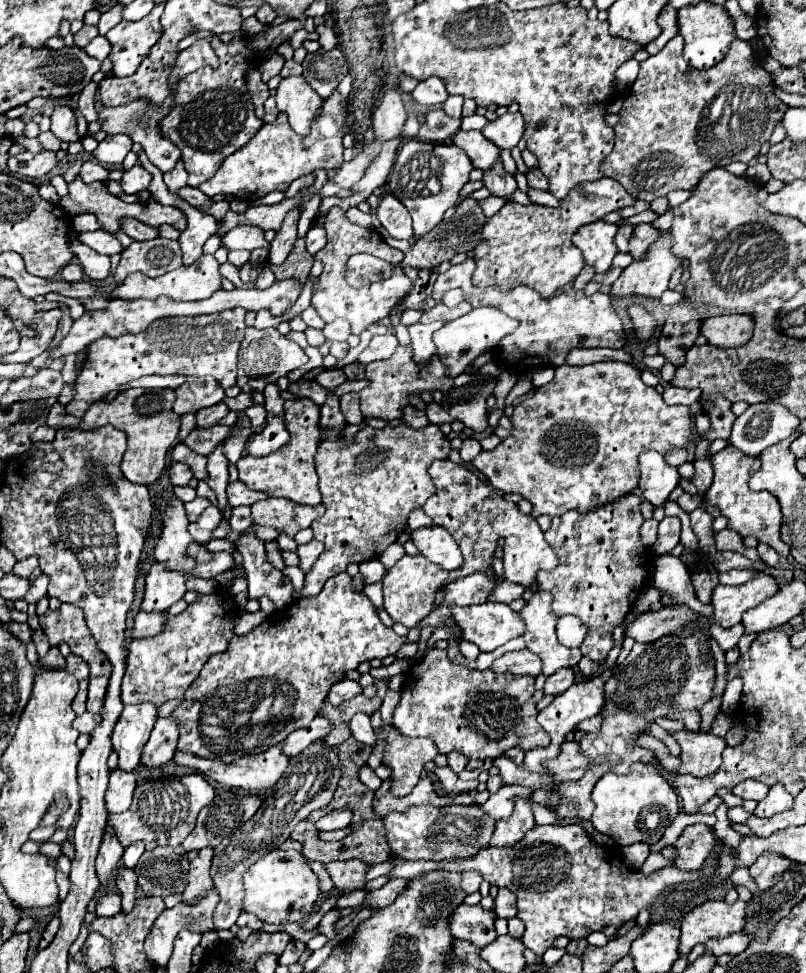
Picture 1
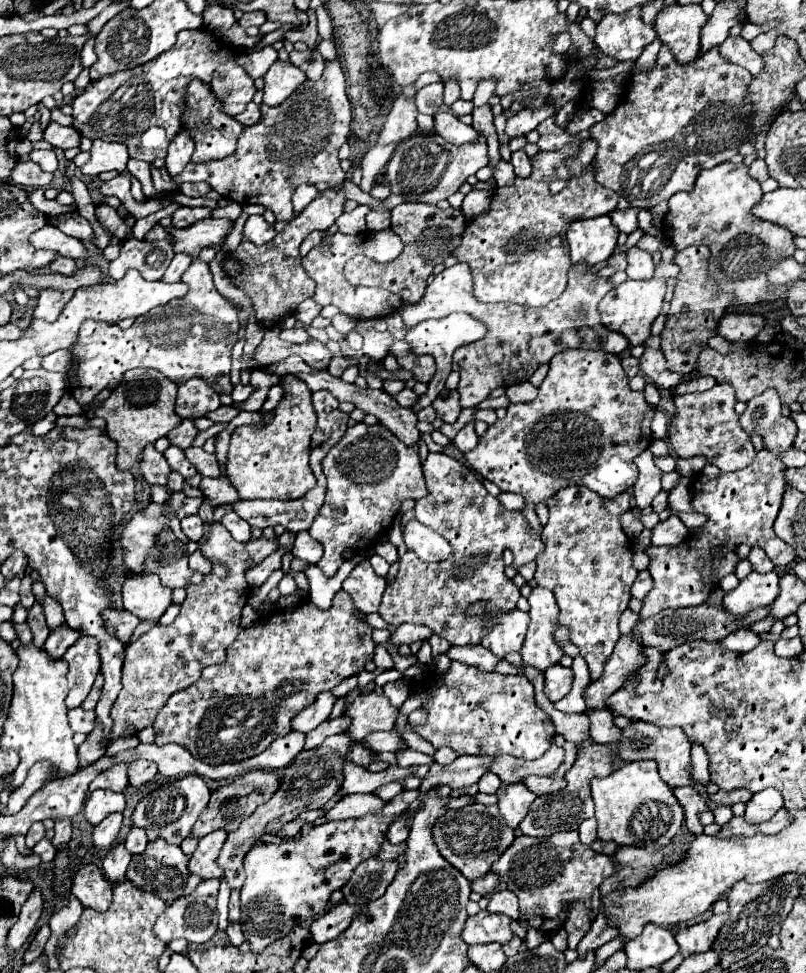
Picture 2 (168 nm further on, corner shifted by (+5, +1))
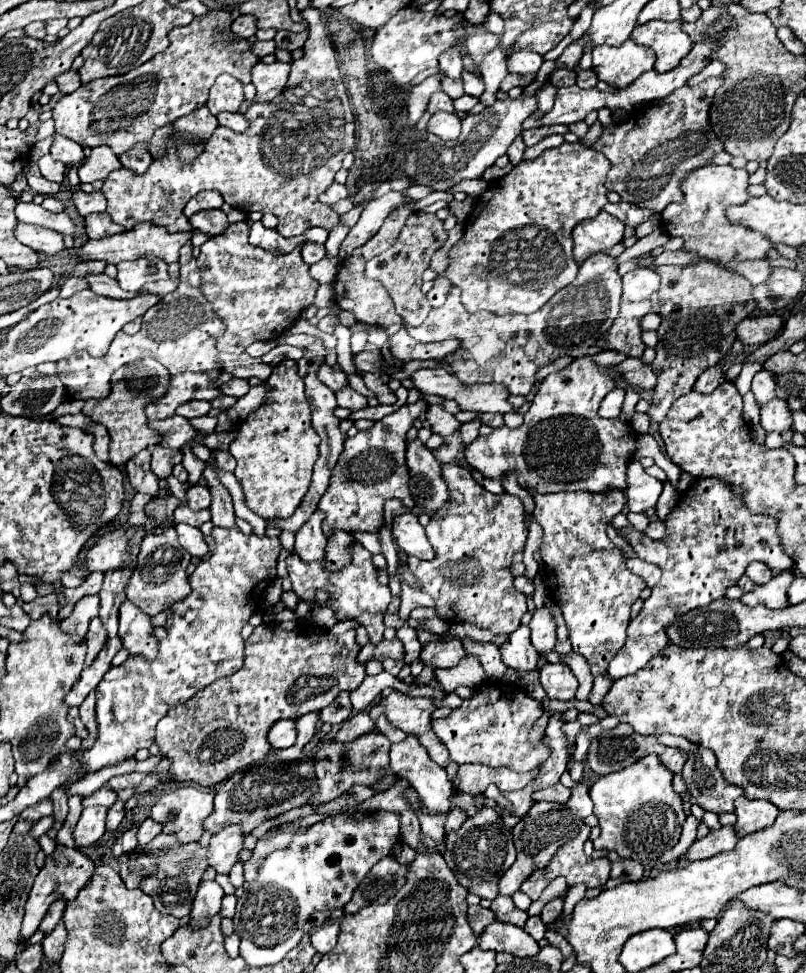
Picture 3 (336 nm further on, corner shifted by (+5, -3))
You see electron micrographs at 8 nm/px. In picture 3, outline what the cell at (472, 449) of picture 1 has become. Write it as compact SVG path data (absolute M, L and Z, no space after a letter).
M479 418L461 424L461 438L463 438L463 444L465 444L465 446L471 444L471 442L479 436L479 428L481 428L481 420L479 420Z

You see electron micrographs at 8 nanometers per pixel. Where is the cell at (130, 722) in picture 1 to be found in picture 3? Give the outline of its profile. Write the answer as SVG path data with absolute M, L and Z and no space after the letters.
M103 786L95 794L87 796L83 800L83 806L105 806L105 808L109 808L115 800L117 800L117 794L113 790L107 790L107 786Z

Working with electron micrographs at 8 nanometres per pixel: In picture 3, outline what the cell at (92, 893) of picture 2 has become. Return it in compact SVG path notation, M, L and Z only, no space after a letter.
M57 846L55 852L51 856L47 856L45 860L45 866L39 870L39 876L35 878L35 884L29 892L29 900L25 904L25 918L23 918L23 928L21 928L21 936L27 940L29 936L35 934L39 922L43 920L43 916L47 914L49 906L57 900L57 898L63 898L63 900L73 900L77 896L77 892L81 890L81 886L85 886L85 882L93 876L95 872L95 864L85 856L81 854L79 850L75 848L65 848L65 846Z

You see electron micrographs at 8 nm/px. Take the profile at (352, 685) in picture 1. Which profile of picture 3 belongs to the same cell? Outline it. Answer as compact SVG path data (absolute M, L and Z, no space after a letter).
M279 720L271 726L271 730L267 732L267 742L271 744L271 750L283 750L289 748L295 740L295 722L291 720Z

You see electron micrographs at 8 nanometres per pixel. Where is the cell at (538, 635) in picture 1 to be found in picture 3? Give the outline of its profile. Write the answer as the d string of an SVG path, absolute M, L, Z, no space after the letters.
M539 608L533 612L533 618L529 622L531 628L531 644L535 646L537 652L549 652L553 650L557 642L557 626L555 620L549 614L549 608Z

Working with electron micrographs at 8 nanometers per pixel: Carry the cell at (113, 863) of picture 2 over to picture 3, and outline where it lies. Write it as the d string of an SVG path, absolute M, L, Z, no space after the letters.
M129 828L129 830L115 842L115 846L113 846L113 856L115 856L115 860L117 860L121 854L125 854L127 850L135 850L135 846L137 846L137 828Z

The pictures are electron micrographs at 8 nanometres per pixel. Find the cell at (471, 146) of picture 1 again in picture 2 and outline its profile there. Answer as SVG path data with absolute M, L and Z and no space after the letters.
M451 112L435 114L435 132L441 138L445 138L445 142L449 142L449 144L465 144L465 142L477 142L479 140L479 132L473 126L463 124Z

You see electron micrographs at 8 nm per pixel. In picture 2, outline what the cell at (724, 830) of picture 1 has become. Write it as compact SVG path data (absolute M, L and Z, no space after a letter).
M633 722L629 728L623 730L623 738L615 744L615 754L619 758L623 758L625 762L633 762L633 760L657 760L659 766L659 774L661 778L671 786L671 788L679 788L679 786L693 786L707 802L709 810L715 810L719 804L711 800L711 794L707 794L705 786L701 782L693 780L693 774L687 770L689 762L689 740L683 734L683 730L679 728L657 728L653 724L647 722Z

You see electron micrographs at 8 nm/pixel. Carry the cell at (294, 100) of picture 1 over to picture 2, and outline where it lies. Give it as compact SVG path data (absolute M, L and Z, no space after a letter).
M277 60L275 66L271 66L271 70L263 78L265 78L263 104L267 106L279 106L303 84L303 80L307 80L305 72L295 68L291 62L281 60Z

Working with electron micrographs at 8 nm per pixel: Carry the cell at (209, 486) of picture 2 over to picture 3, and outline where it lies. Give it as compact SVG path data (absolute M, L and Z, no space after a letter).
M193 486L187 492L187 504L191 504L191 510L209 508L211 506L211 494L209 494L209 490L203 488L203 486Z

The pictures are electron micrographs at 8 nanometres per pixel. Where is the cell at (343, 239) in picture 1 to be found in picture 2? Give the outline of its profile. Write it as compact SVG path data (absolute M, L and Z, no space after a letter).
M391 230L363 232L363 234L357 234L357 236L349 236L349 234L343 234L343 232L337 232L337 234L325 232L323 242L319 246L315 246L315 250L311 250L311 254L303 256L301 264L303 264L303 270L317 284L313 300L319 306L333 304L333 306L339 308L341 314L347 314L347 316L351 316L355 320L377 318L377 316L383 318L383 316L389 316L389 314L393 314L393 312L397 312L401 308L401 298L397 294L389 292L389 290L383 290L383 288L367 288L363 284L349 284L343 278L343 266L345 266L347 258L351 258L351 256L365 256L365 258L369 258L373 262L387 264L387 262L395 260L401 252L403 252L403 242Z

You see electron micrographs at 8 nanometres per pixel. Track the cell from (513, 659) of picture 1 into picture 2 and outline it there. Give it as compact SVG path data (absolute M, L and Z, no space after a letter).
M453 646L447 656L451 660L459 660L463 664L475 666L481 672L495 672L497 664L503 660L499 656L495 656L491 650L483 648L483 646Z

